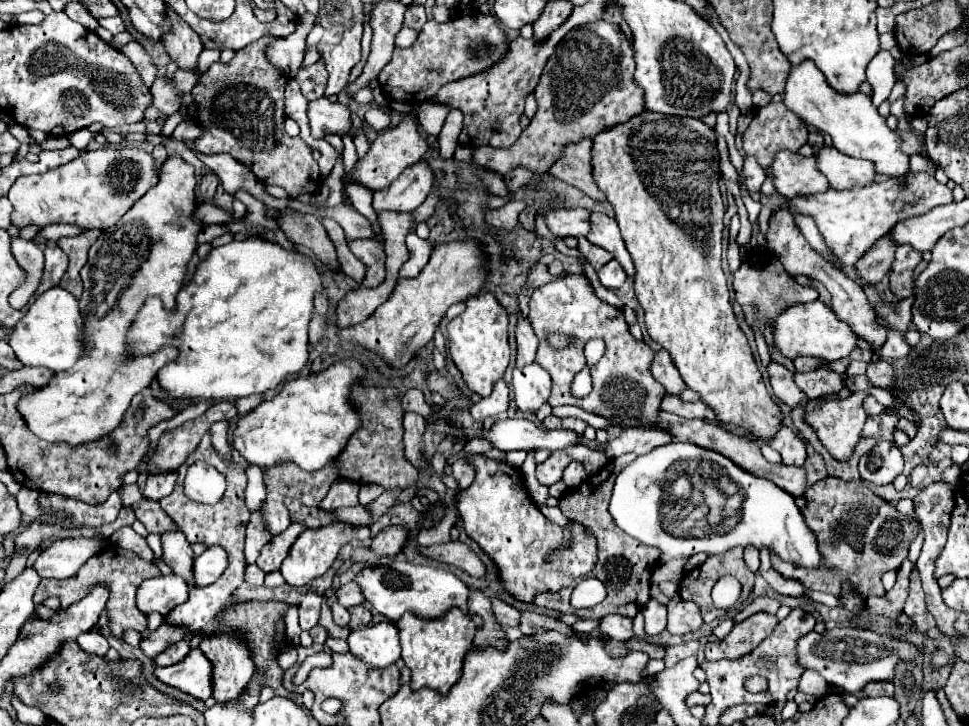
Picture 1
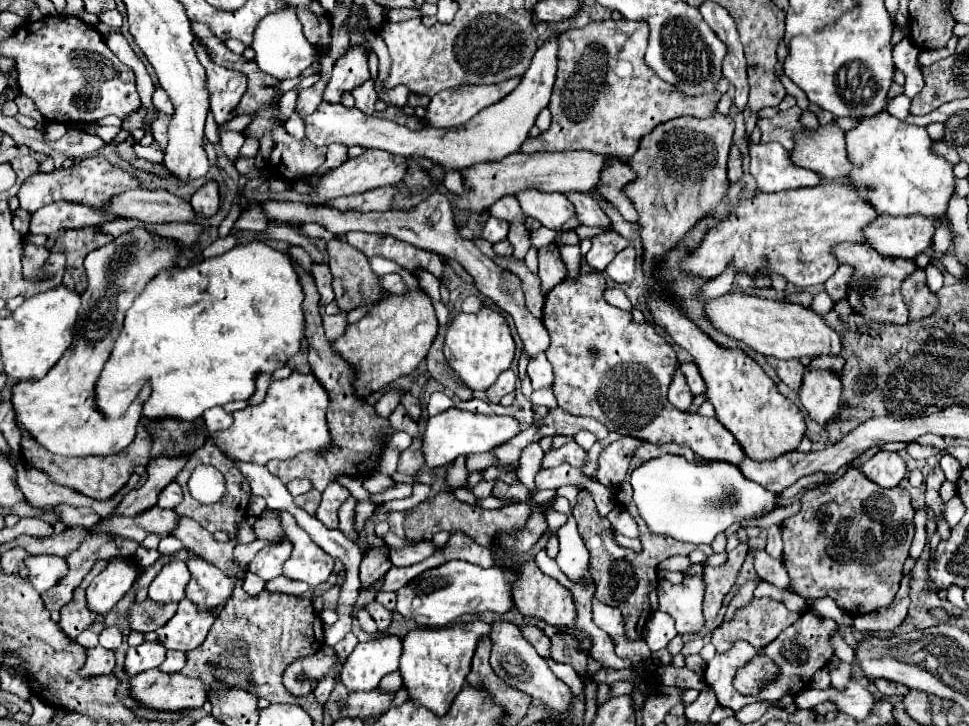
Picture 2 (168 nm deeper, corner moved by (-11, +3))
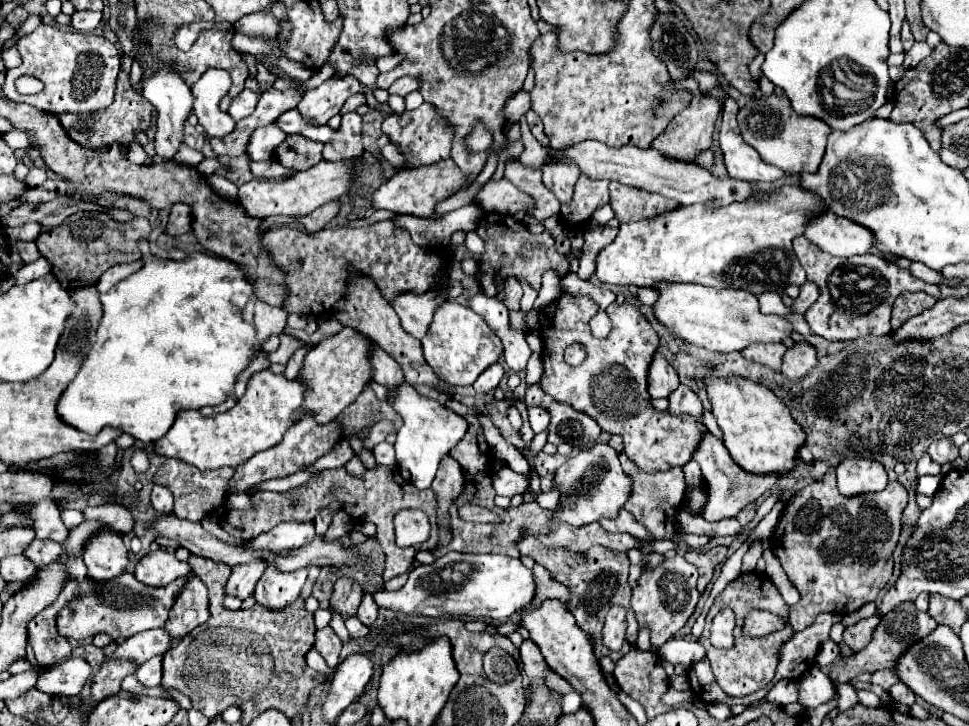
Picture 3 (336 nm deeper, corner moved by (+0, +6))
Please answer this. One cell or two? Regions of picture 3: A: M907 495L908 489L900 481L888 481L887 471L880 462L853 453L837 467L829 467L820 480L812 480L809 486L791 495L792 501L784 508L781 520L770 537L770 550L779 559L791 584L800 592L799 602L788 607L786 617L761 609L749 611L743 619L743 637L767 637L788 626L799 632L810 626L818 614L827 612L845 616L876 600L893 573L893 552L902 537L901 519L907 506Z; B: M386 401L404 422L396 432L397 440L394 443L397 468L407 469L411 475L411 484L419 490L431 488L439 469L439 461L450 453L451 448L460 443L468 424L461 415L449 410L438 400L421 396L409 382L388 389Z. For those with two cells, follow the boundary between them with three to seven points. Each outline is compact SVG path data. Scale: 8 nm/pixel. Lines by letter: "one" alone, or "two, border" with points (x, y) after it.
A: two, border (835, 467), (835, 484), (837, 490), (843, 496), (881, 491), (888, 481)
B: one

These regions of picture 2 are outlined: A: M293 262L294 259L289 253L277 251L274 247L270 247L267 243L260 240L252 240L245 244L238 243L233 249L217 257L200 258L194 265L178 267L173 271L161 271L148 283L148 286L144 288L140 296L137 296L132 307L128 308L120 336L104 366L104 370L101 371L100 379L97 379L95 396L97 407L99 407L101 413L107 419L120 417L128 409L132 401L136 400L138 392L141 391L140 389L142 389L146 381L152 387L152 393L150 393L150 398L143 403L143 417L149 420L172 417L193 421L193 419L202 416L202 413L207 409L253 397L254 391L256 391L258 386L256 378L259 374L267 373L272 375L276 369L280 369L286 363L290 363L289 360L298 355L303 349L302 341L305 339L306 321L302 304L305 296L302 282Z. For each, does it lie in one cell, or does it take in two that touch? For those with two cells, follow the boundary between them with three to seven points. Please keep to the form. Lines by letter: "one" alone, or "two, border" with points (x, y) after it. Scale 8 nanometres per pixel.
A: one

